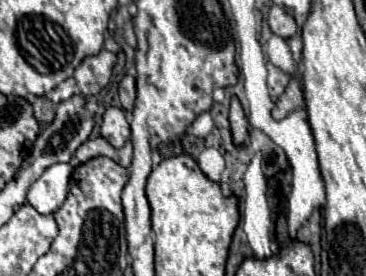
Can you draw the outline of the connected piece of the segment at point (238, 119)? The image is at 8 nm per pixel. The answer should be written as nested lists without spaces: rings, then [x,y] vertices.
[[[232,98],[232,106],[230,106],[230,126],[232,126],[234,144],[242,144],[242,140],[248,138],[248,120],[244,116],[244,110],[242,110],[238,98]]]

